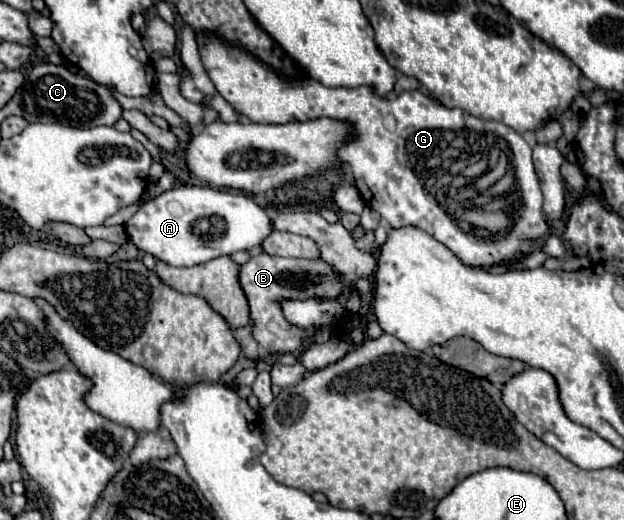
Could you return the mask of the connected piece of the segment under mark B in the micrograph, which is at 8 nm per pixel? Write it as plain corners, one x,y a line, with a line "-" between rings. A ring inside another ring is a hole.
266,253
250,257
248,263
240,265
238,281
250,305
252,335
258,341
258,345
270,355
292,353
300,347
304,339
304,333
284,319
278,307
280,299
286,299
286,297
306,299
308,295
338,299
340,293
344,291
342,277
322,259
284,259
284,257
274,257

